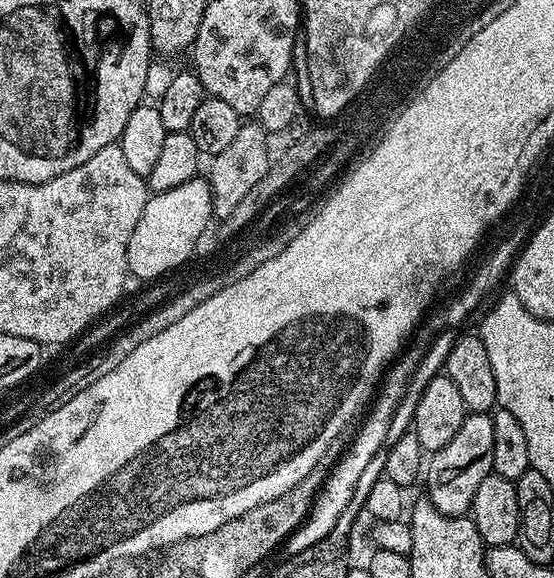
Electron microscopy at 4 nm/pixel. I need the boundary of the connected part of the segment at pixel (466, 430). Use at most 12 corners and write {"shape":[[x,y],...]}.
{"shape":[[467,413],[424,470],[425,497],[465,515],[492,472],[491,415]]}

